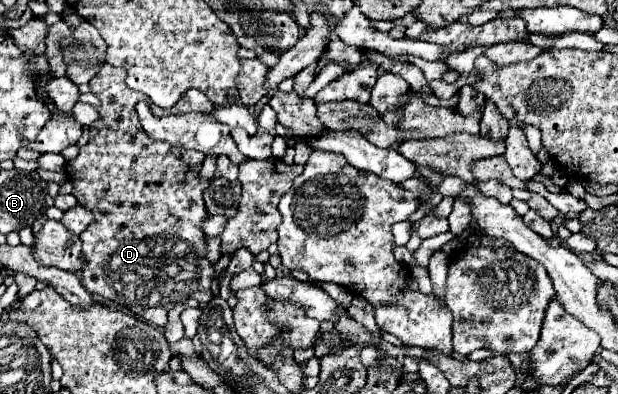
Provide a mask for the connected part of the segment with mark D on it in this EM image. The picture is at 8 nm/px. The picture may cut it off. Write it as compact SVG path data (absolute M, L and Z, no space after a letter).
M104 64L90 80L90 92L100 98L98 120L94 124L98 134L86 146L82 146L80 154L74 160L68 160L64 168L68 180L74 186L72 196L78 200L78 204L94 212L94 220L86 228L90 230L90 238L80 236L82 284L92 296L126 306L146 322L164 328L168 310L176 304L182 304L188 298L194 298L200 304L212 300L210 284L214 280L214 266L206 258L204 232L200 230L200 224L208 216L202 200L202 192L208 182L202 184L198 180L204 154L194 150L180 150L166 142L152 140L142 130L138 114L134 112L138 102L136 92L132 92L124 80L126 70L110 64Z

